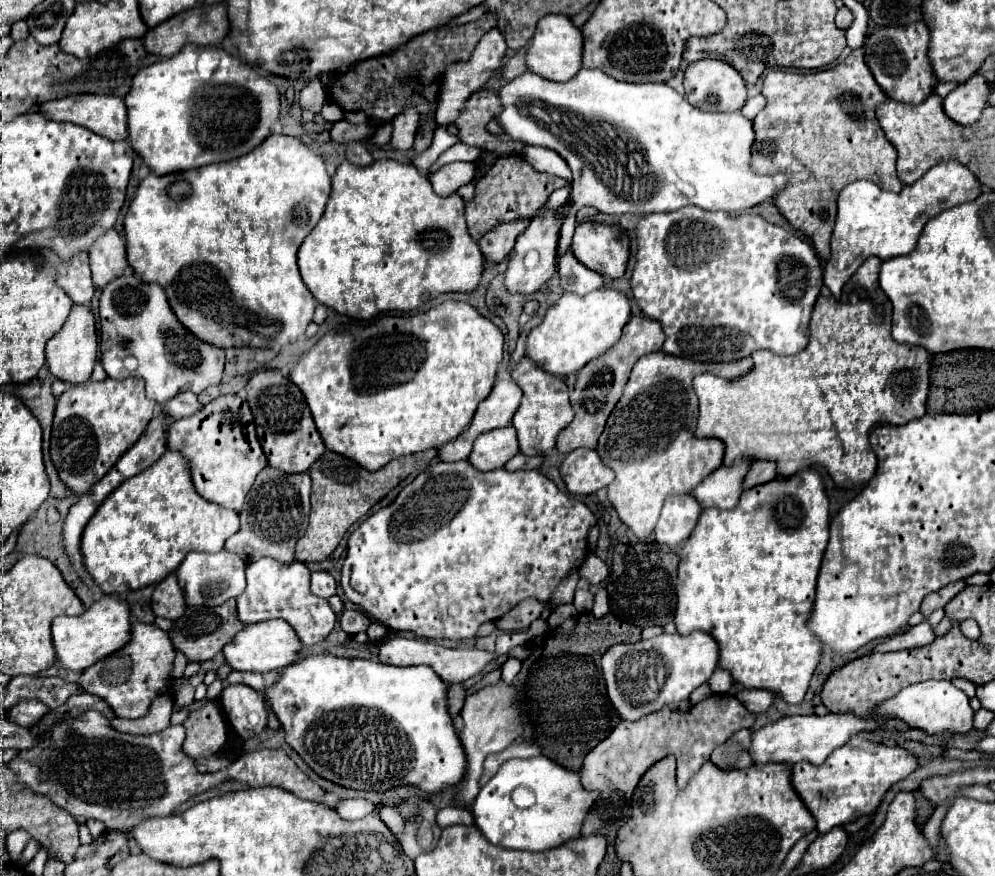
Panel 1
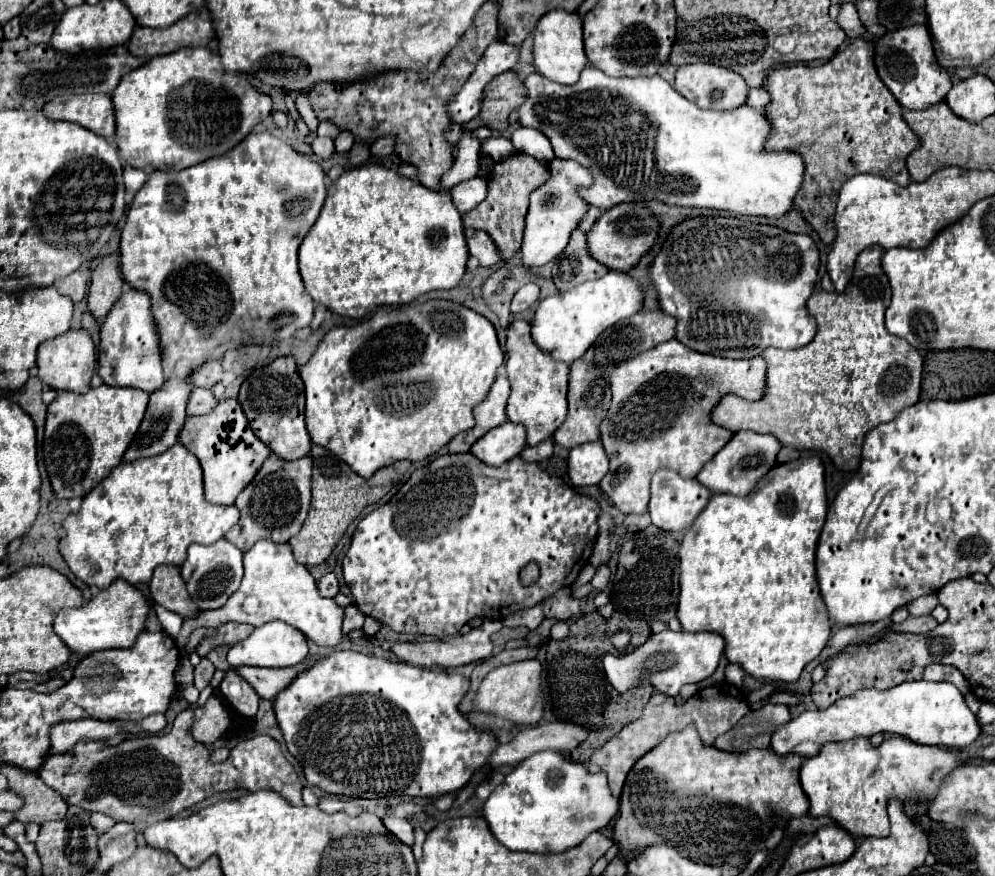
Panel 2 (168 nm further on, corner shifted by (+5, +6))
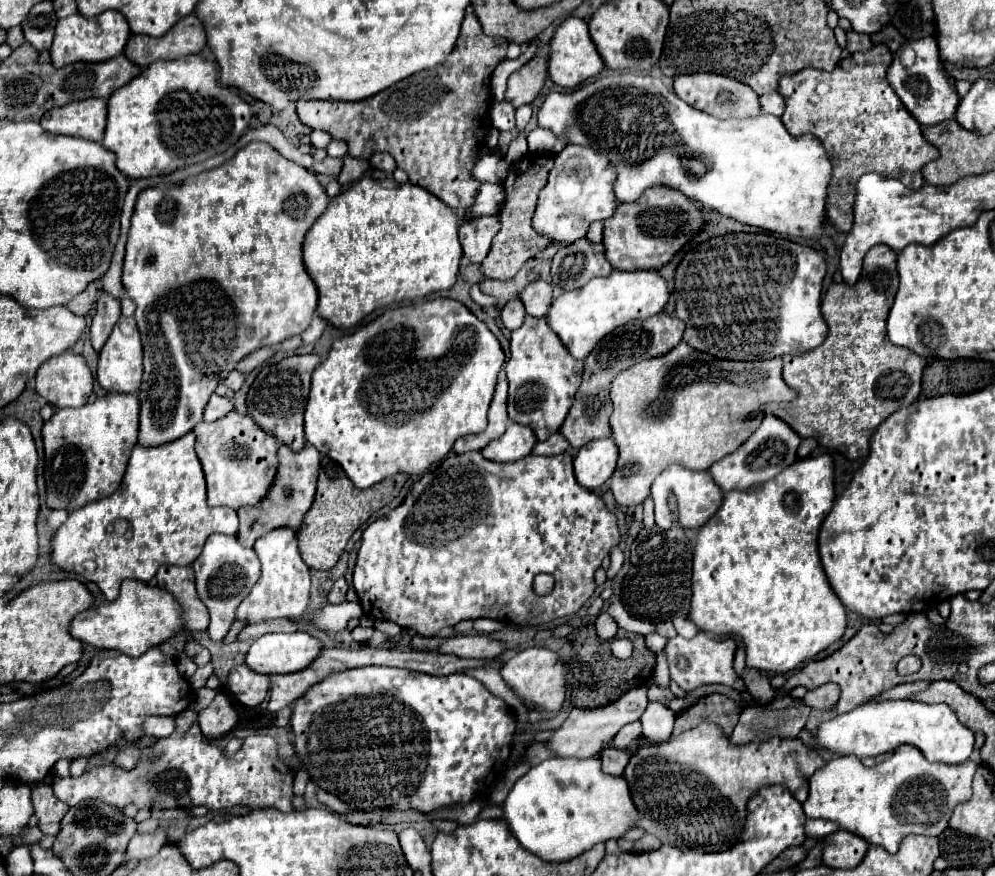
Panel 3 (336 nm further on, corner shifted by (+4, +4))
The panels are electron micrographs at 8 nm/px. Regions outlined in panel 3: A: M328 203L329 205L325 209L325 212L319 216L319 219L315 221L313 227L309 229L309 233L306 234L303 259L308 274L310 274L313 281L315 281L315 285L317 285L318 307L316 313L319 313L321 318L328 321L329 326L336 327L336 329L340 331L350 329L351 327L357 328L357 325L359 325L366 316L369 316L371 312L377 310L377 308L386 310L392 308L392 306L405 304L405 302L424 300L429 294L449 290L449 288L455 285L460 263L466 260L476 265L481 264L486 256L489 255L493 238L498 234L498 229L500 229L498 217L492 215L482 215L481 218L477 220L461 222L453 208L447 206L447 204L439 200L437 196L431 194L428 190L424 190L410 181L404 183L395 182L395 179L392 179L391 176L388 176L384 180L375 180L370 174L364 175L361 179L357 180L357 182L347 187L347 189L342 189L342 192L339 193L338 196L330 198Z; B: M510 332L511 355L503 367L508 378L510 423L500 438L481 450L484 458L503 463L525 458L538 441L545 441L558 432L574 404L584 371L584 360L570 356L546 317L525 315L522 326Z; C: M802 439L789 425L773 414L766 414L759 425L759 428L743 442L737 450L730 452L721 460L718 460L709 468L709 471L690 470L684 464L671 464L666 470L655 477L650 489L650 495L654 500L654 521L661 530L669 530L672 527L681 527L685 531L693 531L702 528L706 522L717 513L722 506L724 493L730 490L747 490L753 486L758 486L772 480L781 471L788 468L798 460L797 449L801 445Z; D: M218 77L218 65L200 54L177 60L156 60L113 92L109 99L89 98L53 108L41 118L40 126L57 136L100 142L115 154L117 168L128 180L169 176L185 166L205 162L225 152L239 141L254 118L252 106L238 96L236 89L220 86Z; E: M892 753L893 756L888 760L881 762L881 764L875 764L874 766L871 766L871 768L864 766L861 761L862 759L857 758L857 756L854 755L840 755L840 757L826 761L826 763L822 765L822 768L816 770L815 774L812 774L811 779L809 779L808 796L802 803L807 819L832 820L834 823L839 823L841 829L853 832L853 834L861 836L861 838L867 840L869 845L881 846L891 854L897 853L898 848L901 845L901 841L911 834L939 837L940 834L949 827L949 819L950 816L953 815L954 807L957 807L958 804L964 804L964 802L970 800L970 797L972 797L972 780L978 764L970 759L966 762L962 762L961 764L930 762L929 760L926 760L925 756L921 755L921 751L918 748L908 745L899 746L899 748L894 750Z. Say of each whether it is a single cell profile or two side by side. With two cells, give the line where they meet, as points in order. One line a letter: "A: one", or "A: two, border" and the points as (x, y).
A: two, border (461, 222), (458, 228), (458, 240), (463, 259)
B: two, border (510, 421), (528, 425), (538, 440)
C: two, border (707, 471), (714, 482), (723, 493)
D: two, border (107, 100), (106, 122), (100, 142)
E: one

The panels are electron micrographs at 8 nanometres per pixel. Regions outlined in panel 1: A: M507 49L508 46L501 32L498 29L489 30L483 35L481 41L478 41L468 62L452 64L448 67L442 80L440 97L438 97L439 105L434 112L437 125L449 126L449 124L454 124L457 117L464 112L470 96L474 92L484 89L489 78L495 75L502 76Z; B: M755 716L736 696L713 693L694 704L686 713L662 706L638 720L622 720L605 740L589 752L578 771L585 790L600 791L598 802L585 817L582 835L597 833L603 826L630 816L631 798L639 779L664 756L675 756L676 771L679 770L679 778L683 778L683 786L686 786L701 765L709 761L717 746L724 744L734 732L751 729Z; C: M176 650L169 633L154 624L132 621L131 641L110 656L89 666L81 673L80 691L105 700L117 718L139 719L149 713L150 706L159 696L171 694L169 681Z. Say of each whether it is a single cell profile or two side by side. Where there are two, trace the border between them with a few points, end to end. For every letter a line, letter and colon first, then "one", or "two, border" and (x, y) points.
A: one
B: one
C: one

